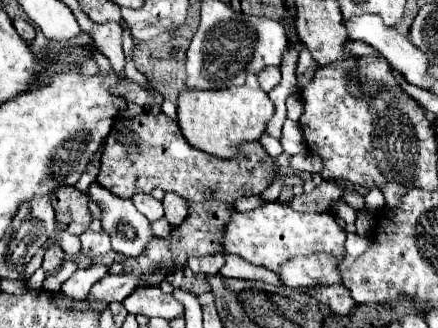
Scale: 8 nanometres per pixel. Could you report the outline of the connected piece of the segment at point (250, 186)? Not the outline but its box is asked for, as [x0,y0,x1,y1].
[96,113,278,257]

